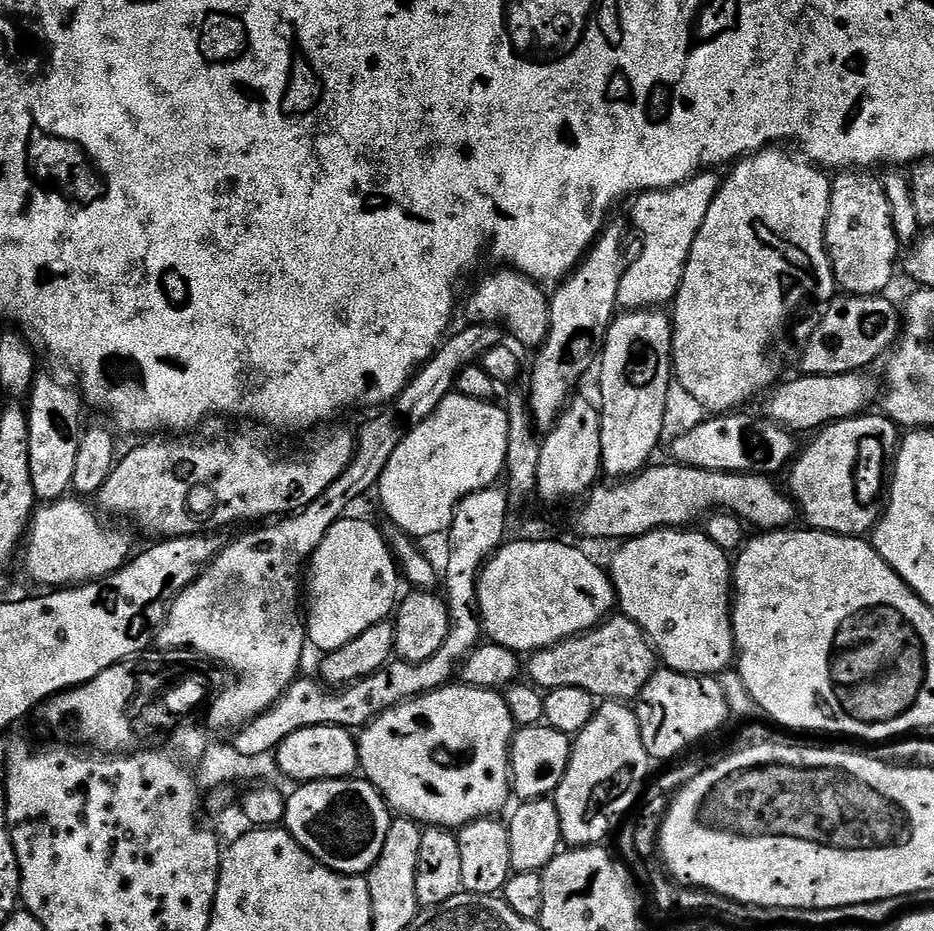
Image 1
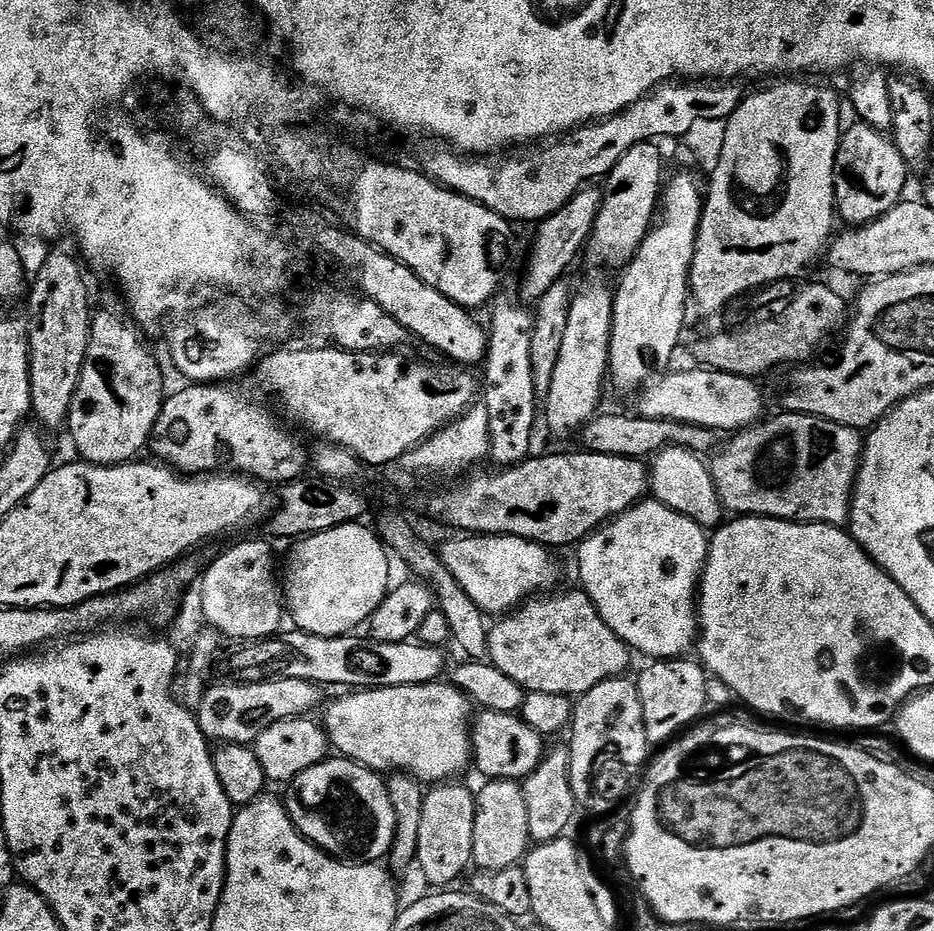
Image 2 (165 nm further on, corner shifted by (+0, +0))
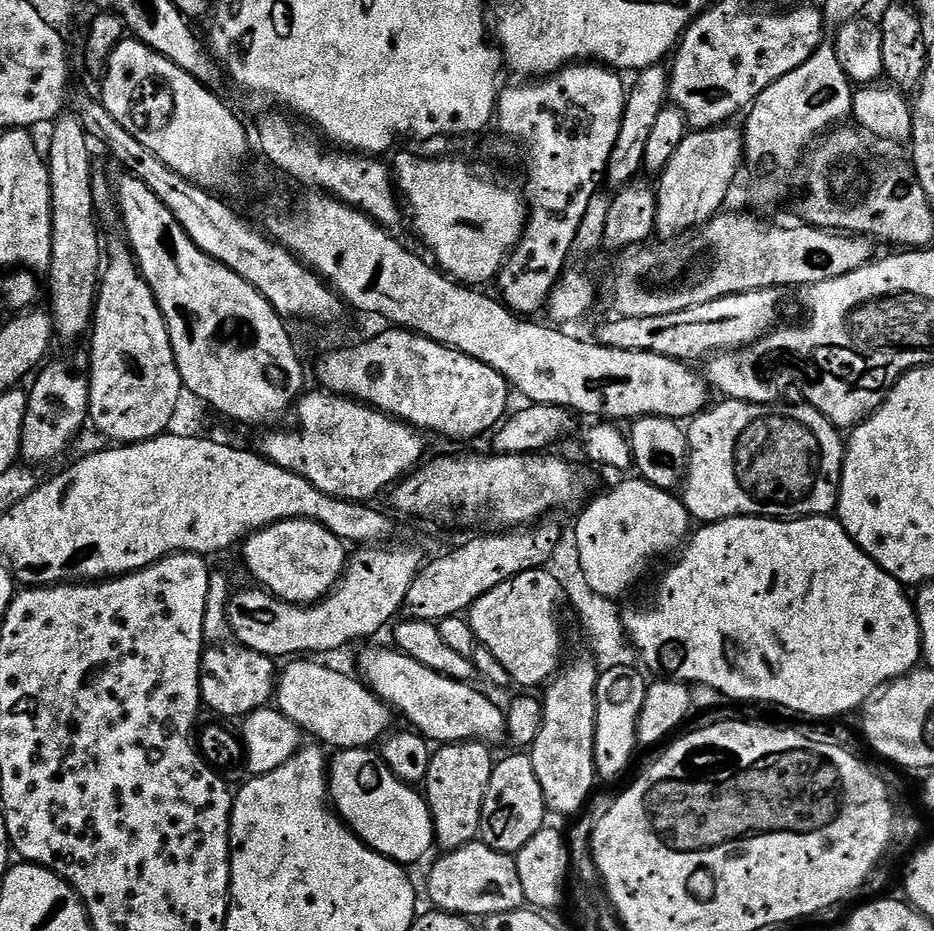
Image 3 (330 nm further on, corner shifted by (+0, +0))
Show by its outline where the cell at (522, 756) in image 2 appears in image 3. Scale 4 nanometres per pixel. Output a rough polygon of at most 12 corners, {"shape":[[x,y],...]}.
{"shape":[[368,648],[359,679],[425,740],[496,746],[505,709],[471,683]]}

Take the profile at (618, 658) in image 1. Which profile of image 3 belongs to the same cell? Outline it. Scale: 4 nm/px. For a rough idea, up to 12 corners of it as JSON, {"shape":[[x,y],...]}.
{"shape":[[545,567],[482,594],[466,619],[512,684],[562,668],[564,591]]}

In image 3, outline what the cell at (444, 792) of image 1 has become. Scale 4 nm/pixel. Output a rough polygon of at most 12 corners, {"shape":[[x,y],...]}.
{"shape":[[283,665],[275,707],[332,750],[368,748],[394,713],[355,675]]}

